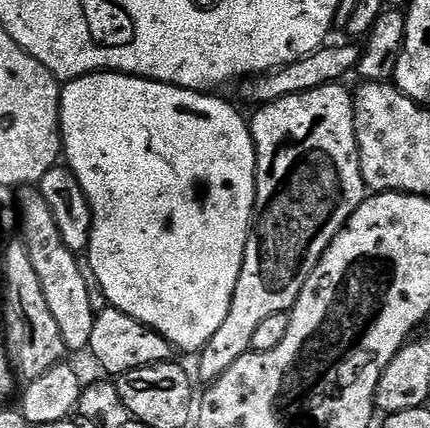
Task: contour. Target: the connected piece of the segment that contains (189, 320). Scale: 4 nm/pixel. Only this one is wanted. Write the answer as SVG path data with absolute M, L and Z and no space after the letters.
M100 72L100 73L98 73L98 74L87 74L87 75L86 75L86 76L85 76L85 77L84 77L84 78L77 78L77 79L74 79L74 80L71 80L71 81L68 81L68 82L67 82L67 83L66 83L66 85L64 85L64 86L63 86L63 87L62 87L62 90L61 90L61 105L60 105L60 108L59 108L59 124L60 124L60 127L61 127L61 133L62 133L62 136L63 136L63 150L64 150L64 151L65 151L65 162L66 162L66 158L67 158L67 162L68 162L68 163L67 163L67 162L66 162L66 165L67 165L67 166L68 166L68 167L69 167L69 169L70 169L70 171L71 171L71 173L72 173L72 174L74 174L74 176L75 176L75 178L76 178L76 179L77 179L77 180L78 180L78 182L79 182L79 183L80 183L80 184L81 184L81 188L82 188L82 189L83 189L83 195L85 195L85 196L86 196L86 197L87 197L87 202L88 202L88 203L89 203L89 204L90 204L90 206L91 206L91 245L90 245L90 246L88 246L88 247L87 247L87 249L86 249L86 251L85 251L85 257L87 257L87 258L88 258L88 260L89 260L89 261L91 261L91 270L92 270L92 271L91 271L91 270L90 270L90 273L91 273L91 274L92 274L92 275L93 275L93 278L94 278L94 274L93 274L93 273L95 273L95 278L96 278L96 280L97 280L97 281L99 281L99 286L100 286L100 288L101 288L101 289L103 289L103 294L104 294L104 296L105 296L105 297L107 297L107 298L108 298L108 300L109 300L109 301L111 301L111 302L108 302L108 303L110 303L110 305L111 305L111 306L112 306L112 307L114 307L114 309L117 309L117 310L120 310L120 311L121 311L121 312L125 312L125 313L126 313L126 314L128 314L128 316L129 316L129 317L131 317L131 318L132 318L132 319L133 319L133 320L134 320L134 321L135 321L135 322L136 322L136 323L139 323L139 324L142 324L142 325L144 325L144 326L146 326L146 327L148 327L148 328L150 328L150 329L151 329L151 330L152 330L152 331L154 331L154 333L156 333L156 334L158 334L158 335L160 335L160 336L162 336L162 337L163 337L163 338L164 338L164 339L166 339L166 341L167 341L167 338L168 338L168 340L169 340L169 341L171 341L171 342L172 342L172 344L173 344L173 345L175 345L175 346L180 346L180 348L181 348L181 349L183 349L183 350L196 350L196 352L199 352L199 351L202 351L202 350L203 350L203 349L204 349L204 347L206 347L206 345L207 345L207 343L208 343L208 342L210 342L210 341L211 341L211 338L212 338L212 336L213 336L213 335L214 335L214 334L215 334L215 333L216 333L216 332L217 332L217 331L218 331L218 330L219 330L219 329L220 329L220 328L221 328L221 324L225 324L225 320L226 320L226 319L227 319L227 318L228 318L228 317L229 317L229 316L230 316L230 315L231 315L231 301L232 301L232 300L233 300L233 296L234 296L234 295L235 295L235 289L236 289L236 288L237 288L237 280L238 280L238 279L239 279L239 277L240 277L240 276L241 276L241 268L242 268L242 267L243 267L243 258L244 258L244 256L245 256L245 255L246 255L246 254L247 254L247 247L248 247L248 245L249 245L249 243L250 243L250 242L251 242L251 241L252 241L252 238L253 238L253 219L254 219L254 216L255 216L255 141L253 141L253 139L251 139L251 128L250 128L250 125L249 125L249 122L248 122L248 119L247 119L247 118L246 118L246 117L245 117L245 118L244 118L244 119L243 119L243 118L242 118L242 116L241 116L241 115L239 115L239 114L238 114L238 112L237 112L237 111L235 111L235 110L234 110L234 108L233 108L233 107L231 107L231 106L230 106L230 104L229 104L229 103L227 103L227 102L222 102L222 100L221 100L221 99L219 99L219 98L211 98L211 97L215 97L215 96L212 96L212 95L211 95L211 94L210 94L210 93L207 93L207 92L196 92L196 91L193 91L193 90L181 90L181 89L179 89L179 87L178 87L178 86L166 86L166 84L164 84L164 82L151 82L151 81L149 81L149 80L148 80L148 79L147 79L147 78L133 78L133 77L131 77L131 75L130 75L130 74L112 74L112 73L110 73L110 72Z

